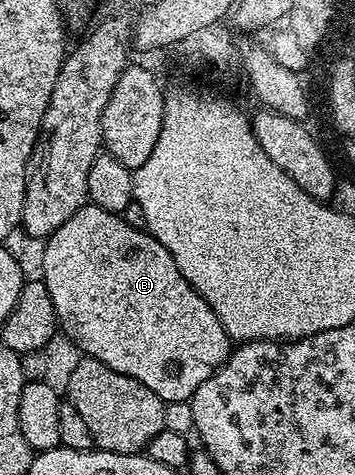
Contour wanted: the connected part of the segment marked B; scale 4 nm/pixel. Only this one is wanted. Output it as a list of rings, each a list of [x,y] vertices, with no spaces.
[[[93,205],[81,207],[56,233],[45,240],[40,278],[52,296],[61,334],[70,339],[83,356],[104,361],[116,373],[124,373],[152,389],[167,405],[185,404],[226,362],[232,350],[230,334],[212,313],[208,301],[184,281],[172,253],[141,227],[128,225],[117,211]]]

